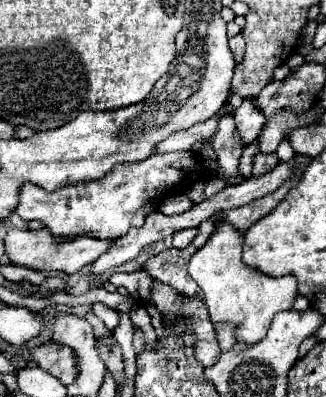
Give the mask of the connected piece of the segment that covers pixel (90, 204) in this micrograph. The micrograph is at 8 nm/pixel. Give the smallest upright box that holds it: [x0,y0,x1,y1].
[16,151,204,239]

